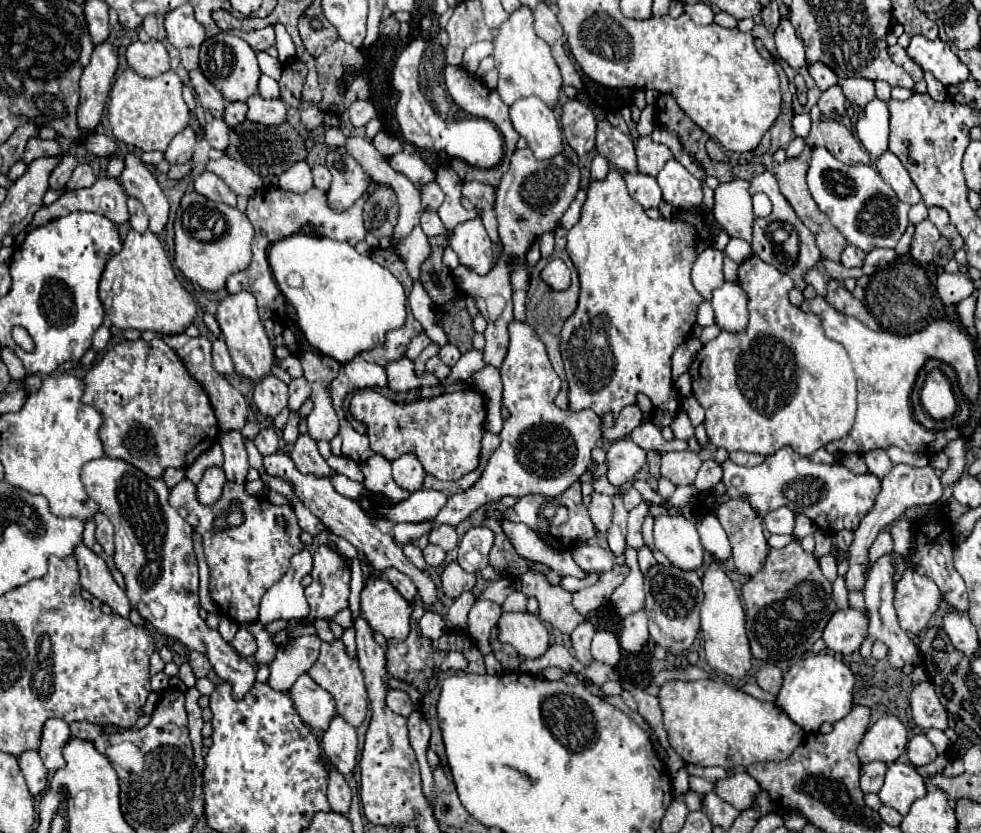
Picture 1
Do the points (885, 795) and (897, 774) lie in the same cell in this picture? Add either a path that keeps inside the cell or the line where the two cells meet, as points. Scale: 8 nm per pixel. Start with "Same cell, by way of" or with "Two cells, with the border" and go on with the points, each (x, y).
Same cell, by way of (895, 785)

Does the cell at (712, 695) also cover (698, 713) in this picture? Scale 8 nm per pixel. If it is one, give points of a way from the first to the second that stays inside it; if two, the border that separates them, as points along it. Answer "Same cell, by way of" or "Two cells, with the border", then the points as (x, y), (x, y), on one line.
Same cell, by way of (706, 704)

